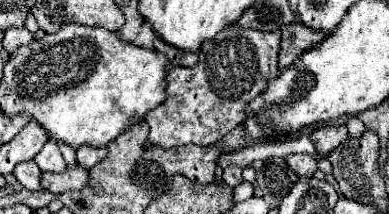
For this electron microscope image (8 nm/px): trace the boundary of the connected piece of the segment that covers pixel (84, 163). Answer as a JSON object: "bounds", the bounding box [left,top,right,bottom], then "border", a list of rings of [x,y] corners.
{"bounds":[76,145,108,169],"border":[[[84,145],[84,147],[80,147],[80,149],[76,151],[76,163],[78,163],[80,167],[84,167],[84,169],[90,169],[90,167],[96,165],[98,161],[102,161],[104,153],[108,153],[106,147],[92,149],[92,147],[86,147],[86,145]]]}

